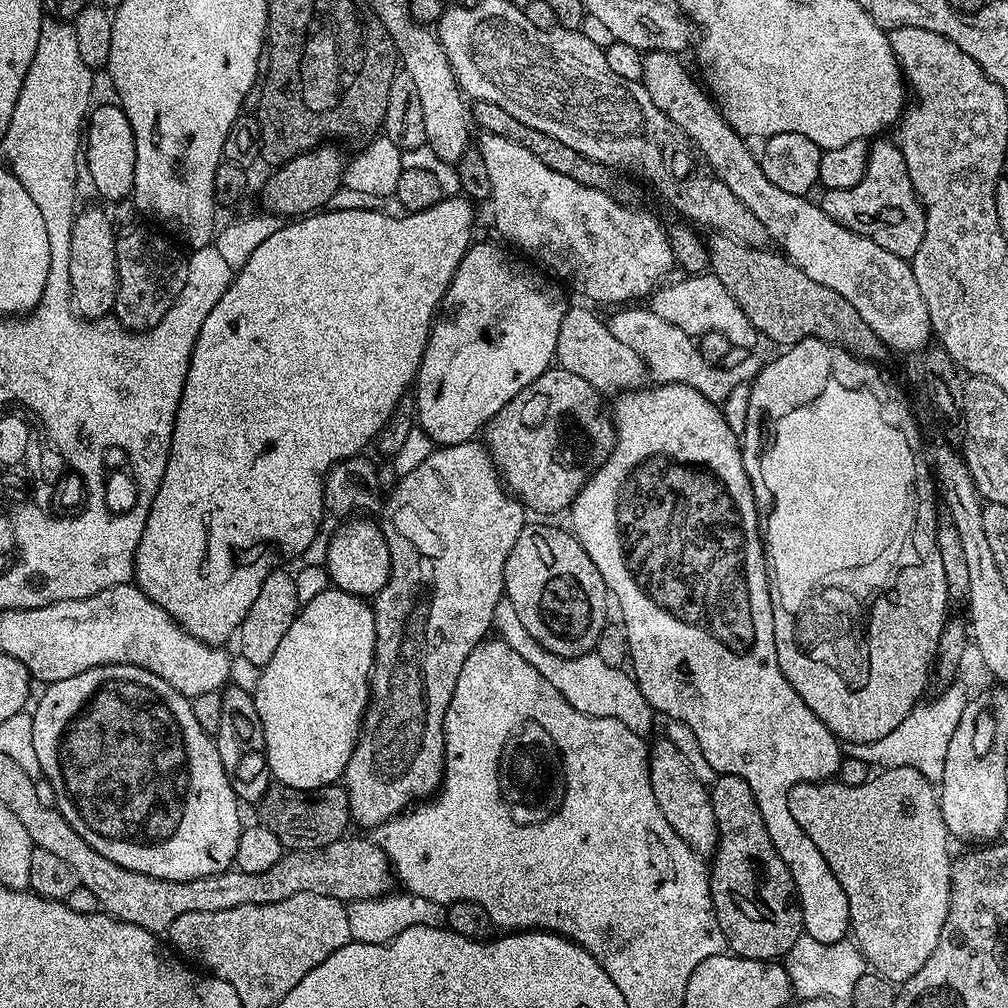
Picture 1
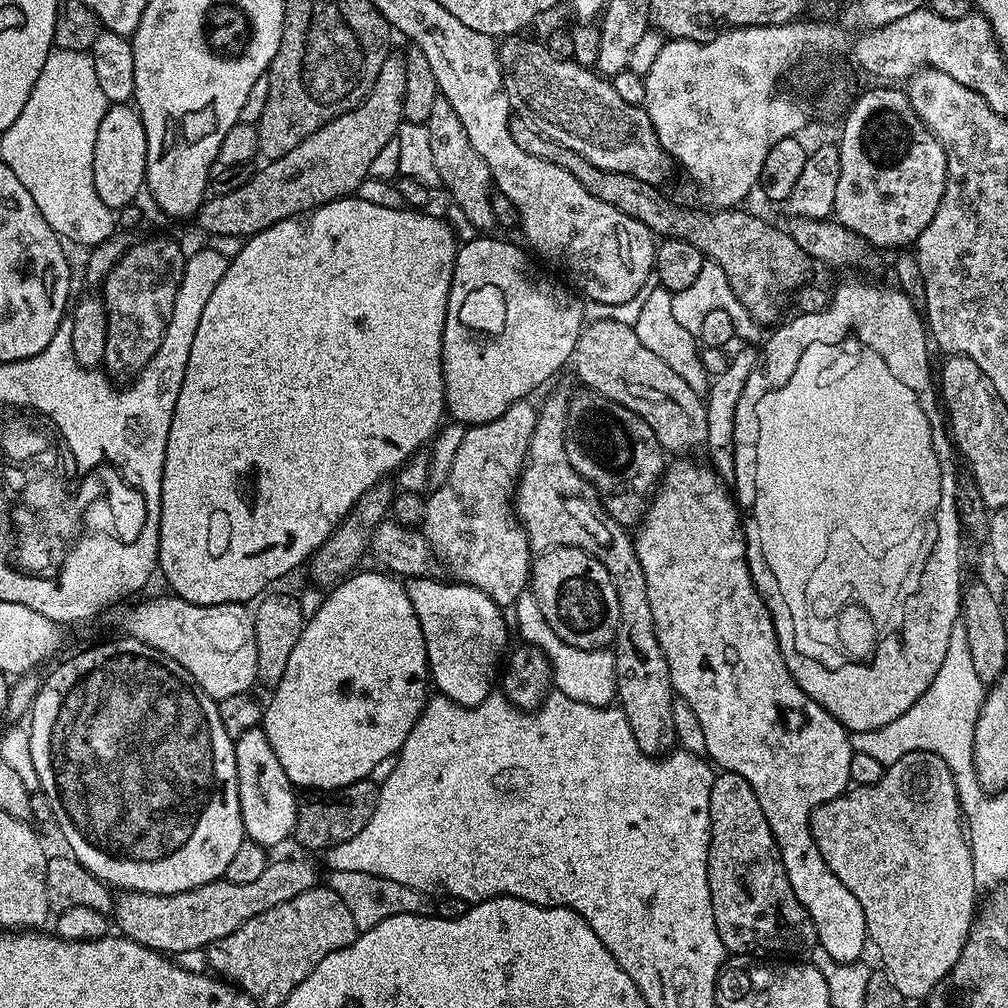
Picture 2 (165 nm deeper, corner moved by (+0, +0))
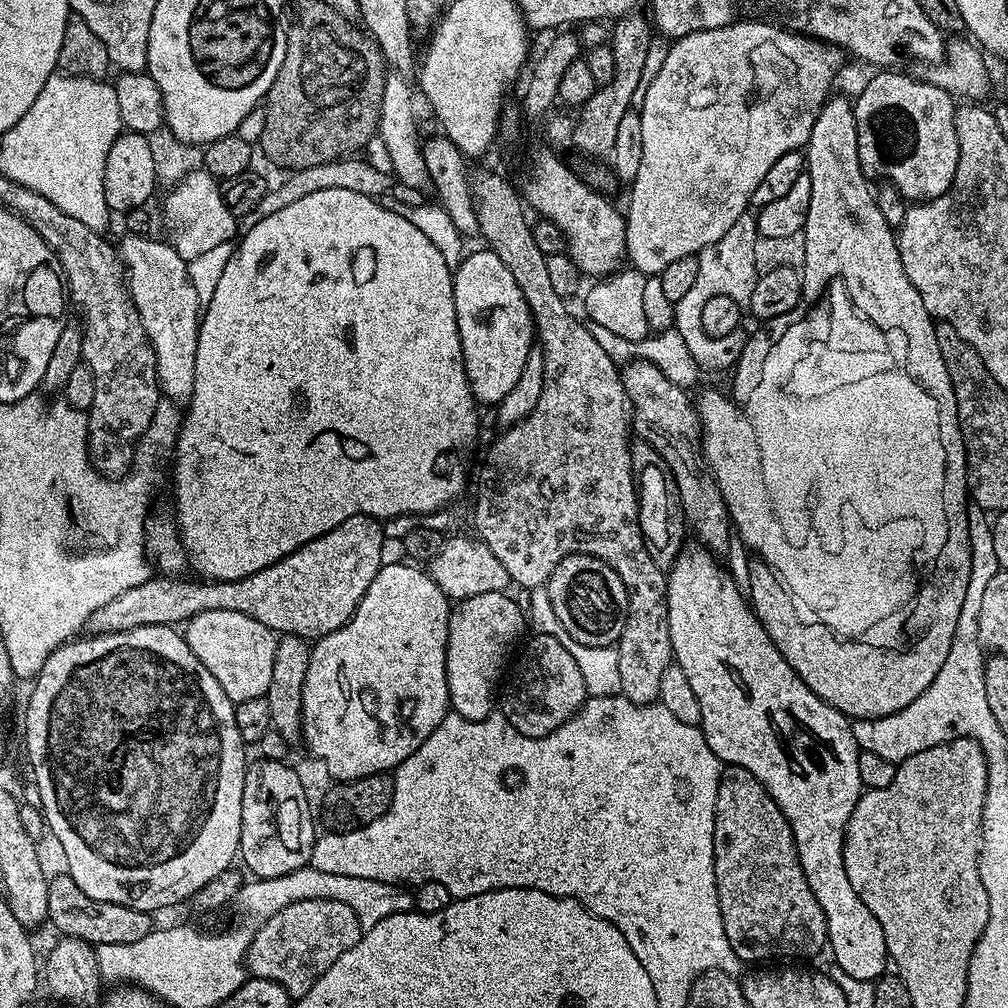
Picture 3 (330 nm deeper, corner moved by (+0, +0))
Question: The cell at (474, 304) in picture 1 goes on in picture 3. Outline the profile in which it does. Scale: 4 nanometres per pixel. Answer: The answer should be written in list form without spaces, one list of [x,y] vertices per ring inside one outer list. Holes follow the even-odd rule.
[[[469,251],[455,266],[454,306],[472,395],[481,405],[498,406],[518,386],[518,378],[526,370],[526,354],[534,347],[534,325],[532,311],[522,290],[518,290],[518,282],[514,282],[514,274],[506,270],[498,254],[483,251]]]

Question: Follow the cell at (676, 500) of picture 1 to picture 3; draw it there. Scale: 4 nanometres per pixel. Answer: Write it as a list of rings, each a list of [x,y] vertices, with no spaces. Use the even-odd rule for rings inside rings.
[[[692,542],[678,554],[674,566],[667,569],[668,625],[670,626],[674,664],[681,668],[683,674],[686,674],[686,678],[690,680],[691,689],[694,690],[695,697],[698,698],[701,707],[701,720],[698,727],[703,732],[704,741],[710,746],[712,753],[725,765],[733,764],[750,770],[750,774],[754,774],[754,778],[758,778],[758,782],[762,782],[762,786],[774,798],[774,802],[780,807],[782,814],[786,814],[786,818],[790,822],[790,830],[794,834],[800,865],[806,874],[806,882],[810,882],[810,890],[814,890],[814,898],[818,898],[818,906],[822,906],[822,914],[826,914],[827,947],[830,952],[832,948],[832,956],[836,959],[835,967],[846,970],[846,974],[850,974],[850,978],[855,980],[875,982],[885,975],[887,968],[884,967],[889,967],[890,964],[886,950],[886,936],[882,934],[882,926],[878,922],[878,918],[874,918],[874,914],[870,914],[870,910],[866,910],[866,902],[862,902],[862,898],[858,898],[858,894],[854,894],[854,886],[850,886],[850,878],[846,878],[846,866],[844,865],[844,831],[850,822],[850,814],[854,814],[854,806],[858,806],[858,798],[862,791],[862,785],[858,778],[858,758],[861,750],[852,733],[849,717],[843,716],[834,706],[830,706],[822,698],[818,698],[818,694],[814,694],[814,690],[810,690],[810,686],[806,686],[806,682],[802,682],[802,678],[798,678],[798,674],[790,666],[790,662],[786,662],[786,658],[779,652],[778,646],[771,640],[770,634],[763,629],[762,622],[753,612],[751,603],[744,594],[739,592],[728,572],[722,567],[721,561],[719,564],[716,560],[719,559],[703,544]]]

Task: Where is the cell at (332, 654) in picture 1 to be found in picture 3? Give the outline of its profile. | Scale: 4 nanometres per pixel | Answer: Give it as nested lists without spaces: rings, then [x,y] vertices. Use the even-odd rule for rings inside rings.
[[[385,563],[366,590],[365,596],[358,602],[353,616],[340,629],[317,639],[310,648],[310,666],[306,666],[306,682],[302,686],[302,740],[303,743],[308,743],[309,750],[324,763],[325,770],[336,782],[391,773],[403,760],[410,758],[410,754],[414,754],[414,750],[418,750],[418,746],[422,746],[422,742],[426,742],[426,738],[430,738],[430,734],[434,734],[436,727],[450,714],[446,686],[446,650],[452,613],[450,601],[448,595],[430,579],[423,567],[403,563]]]

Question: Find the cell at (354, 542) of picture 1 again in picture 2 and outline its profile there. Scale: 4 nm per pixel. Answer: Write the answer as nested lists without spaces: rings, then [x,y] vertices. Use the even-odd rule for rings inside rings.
[[[431,575],[409,576],[403,581],[414,614],[418,614],[422,626],[428,675],[439,695],[450,698],[463,708],[472,708],[493,695],[492,679],[495,676],[497,679],[502,657],[509,647],[510,624],[504,621],[505,609],[480,588],[432,579]]]

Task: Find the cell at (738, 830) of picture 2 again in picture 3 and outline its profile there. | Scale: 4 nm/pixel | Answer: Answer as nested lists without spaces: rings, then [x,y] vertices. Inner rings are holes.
[[[733,764],[727,765],[720,774],[714,814],[714,874],[722,926],[726,926],[726,938],[730,938],[730,946],[741,962],[800,962],[796,960],[808,960],[825,951],[828,942],[826,914],[822,914],[822,906],[818,906],[818,898],[814,898],[810,882],[806,882],[790,822],[762,782],[758,782],[750,770]]]

